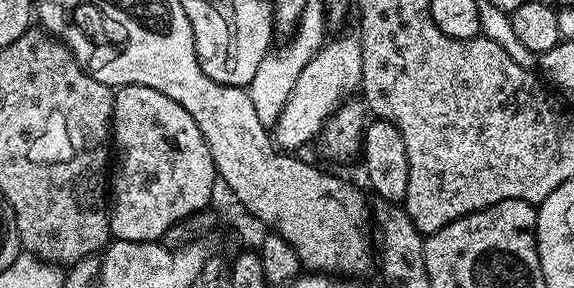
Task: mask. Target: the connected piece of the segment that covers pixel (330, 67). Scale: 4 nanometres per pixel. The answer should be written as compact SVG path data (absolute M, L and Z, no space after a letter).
M354 34L343 35L340 39L328 38L319 52L301 69L301 77L297 77L297 85L285 101L285 109L281 109L281 117L273 128L273 142L276 148L287 153L295 153L311 138L322 132L323 126L331 114L352 98L351 95L360 90L363 82L361 73L361 45Z

